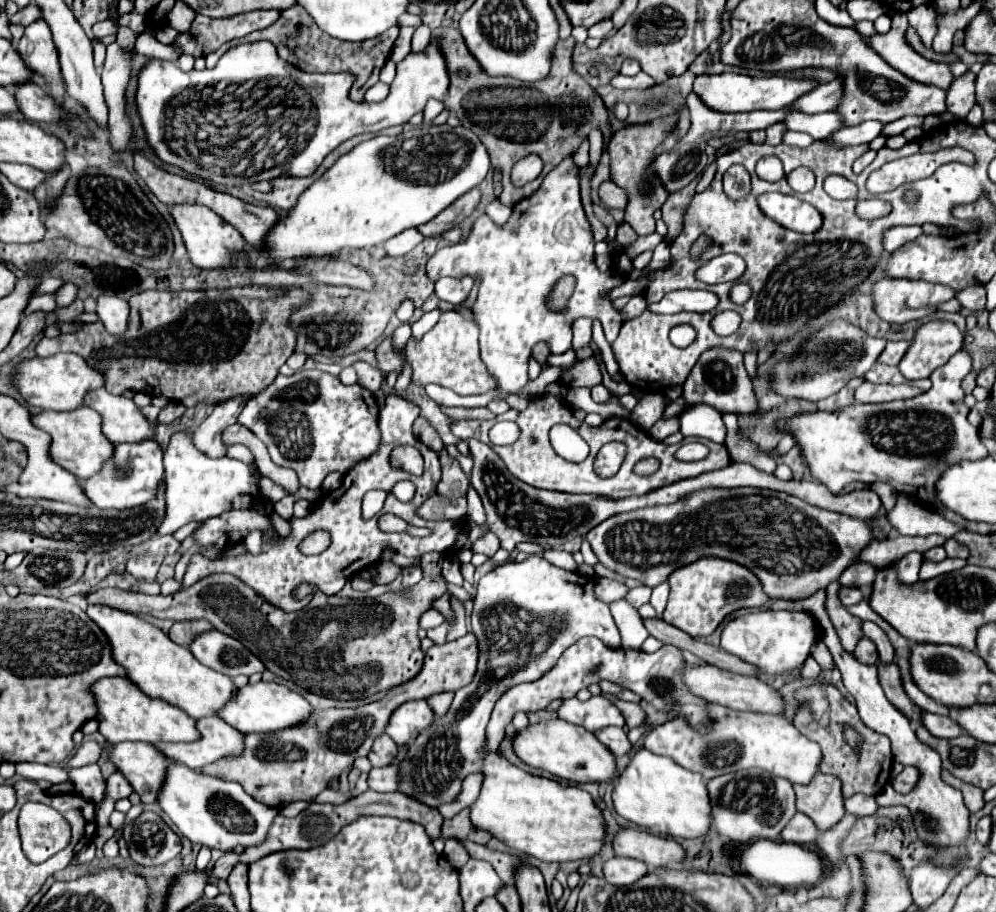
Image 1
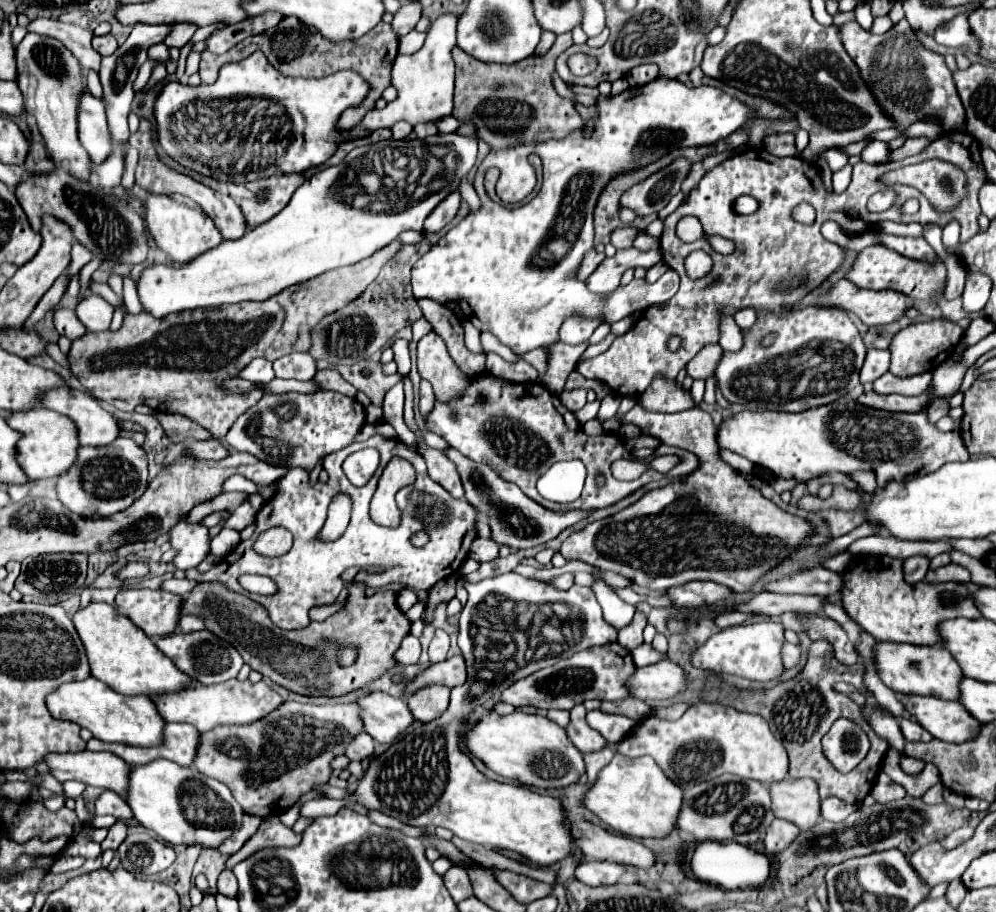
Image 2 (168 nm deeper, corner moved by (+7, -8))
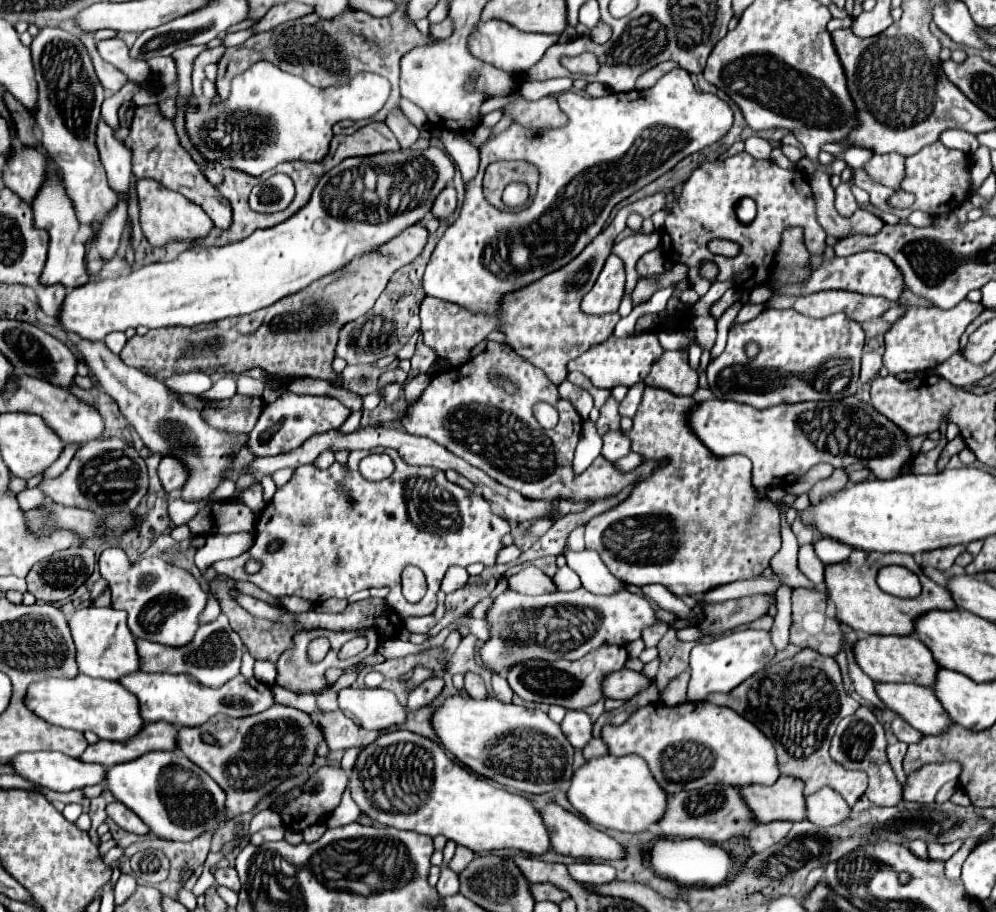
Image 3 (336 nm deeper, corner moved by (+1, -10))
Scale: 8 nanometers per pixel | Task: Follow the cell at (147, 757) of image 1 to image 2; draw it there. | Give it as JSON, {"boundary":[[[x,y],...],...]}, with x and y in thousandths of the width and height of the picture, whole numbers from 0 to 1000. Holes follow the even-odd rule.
{"boundary":[[[51,826],[43,837],[49,841],[49,848],[59,856],[81,856],[85,861],[111,865],[119,872],[128,865],[128,852],[132,839],[121,834],[113,826]]]}

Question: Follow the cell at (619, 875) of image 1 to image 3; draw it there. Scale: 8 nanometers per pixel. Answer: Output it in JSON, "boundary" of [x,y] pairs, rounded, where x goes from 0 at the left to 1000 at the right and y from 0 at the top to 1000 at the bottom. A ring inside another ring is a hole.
{"boundary":[[[575,946],[569,953],[571,953],[571,959],[575,959],[575,964],[597,973],[613,968],[619,957],[611,946]]]}

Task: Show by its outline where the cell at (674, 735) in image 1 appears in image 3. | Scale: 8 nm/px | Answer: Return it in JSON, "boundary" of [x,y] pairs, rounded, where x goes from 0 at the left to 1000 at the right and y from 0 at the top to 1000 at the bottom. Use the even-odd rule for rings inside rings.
{"boundary":[[[706,769],[678,775],[664,771],[646,775],[621,797],[605,797],[605,810],[615,828],[646,830],[658,854],[672,870],[702,865],[708,859],[730,859],[740,863],[756,859],[776,861],[784,850],[778,819],[764,799],[732,775]]]}

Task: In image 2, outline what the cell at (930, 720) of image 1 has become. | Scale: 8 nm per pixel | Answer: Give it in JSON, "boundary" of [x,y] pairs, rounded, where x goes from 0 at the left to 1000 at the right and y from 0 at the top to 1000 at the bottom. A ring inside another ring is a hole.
{"boundary":[[[903,788],[903,797],[905,797],[905,804],[911,813],[935,813],[935,804],[927,802],[927,797],[915,788]]]}

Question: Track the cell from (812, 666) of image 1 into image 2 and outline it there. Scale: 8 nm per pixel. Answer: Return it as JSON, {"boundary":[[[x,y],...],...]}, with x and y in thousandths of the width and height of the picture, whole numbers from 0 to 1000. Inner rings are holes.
{"boundary":[[[788,703],[784,709],[784,723],[786,723],[788,731],[796,731],[802,725],[802,709]]]}

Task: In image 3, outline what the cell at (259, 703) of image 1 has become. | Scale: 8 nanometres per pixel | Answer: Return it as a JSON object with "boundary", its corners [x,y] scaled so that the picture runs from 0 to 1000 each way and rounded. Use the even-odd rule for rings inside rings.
{"boundary":[[[142,736],[138,740],[130,740],[130,745],[121,745],[121,751],[140,766],[142,786],[148,793],[168,791],[180,797],[200,797],[218,782],[224,782],[228,786],[250,786],[270,777],[276,771],[270,751],[258,747],[256,742],[246,745],[244,740],[238,740],[218,758],[202,753],[202,749],[198,749],[194,742],[188,740],[162,740],[162,738],[142,738]]]}

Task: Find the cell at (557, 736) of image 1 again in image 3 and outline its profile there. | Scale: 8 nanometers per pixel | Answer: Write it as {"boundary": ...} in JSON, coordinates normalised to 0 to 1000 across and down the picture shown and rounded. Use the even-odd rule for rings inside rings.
{"boundary":[[[453,764],[437,782],[435,797],[443,817],[467,841],[521,870],[551,870],[575,852],[577,821],[563,797],[543,777],[529,777],[501,766],[477,769]]]}

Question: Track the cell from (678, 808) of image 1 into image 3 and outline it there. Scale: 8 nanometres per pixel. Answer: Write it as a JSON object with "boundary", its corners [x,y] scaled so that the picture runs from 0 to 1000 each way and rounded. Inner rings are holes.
{"boundary":[[[607,828],[589,834],[577,845],[569,874],[573,883],[595,905],[628,913],[646,913],[666,898],[670,889],[672,870],[662,861],[662,856],[652,845],[648,832],[644,832],[642,828]]]}

